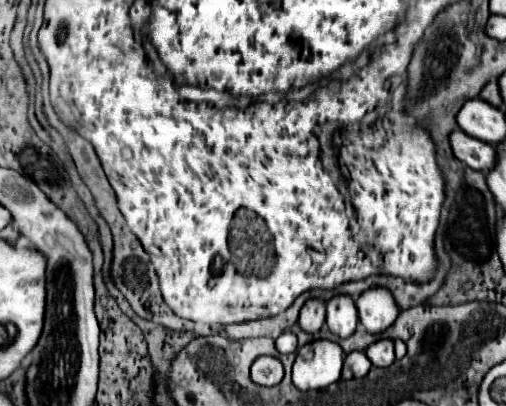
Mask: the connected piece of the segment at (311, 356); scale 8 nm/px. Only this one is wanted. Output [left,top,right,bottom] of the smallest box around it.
[292,340,342,390]

